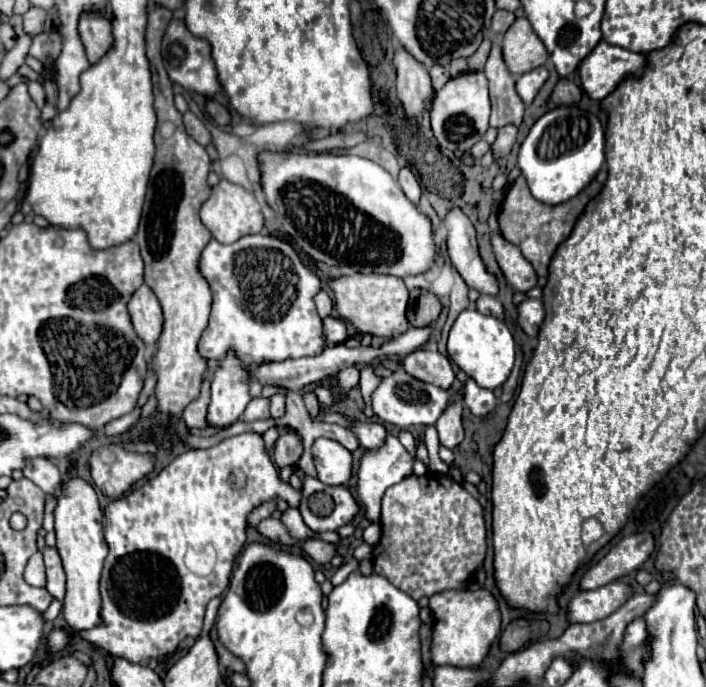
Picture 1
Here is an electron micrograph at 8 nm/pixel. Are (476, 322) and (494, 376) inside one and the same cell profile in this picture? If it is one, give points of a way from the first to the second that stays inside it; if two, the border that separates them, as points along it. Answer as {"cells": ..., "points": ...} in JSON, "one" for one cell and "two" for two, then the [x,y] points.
{"cells":"one","points":[[489,359],[497,370]]}

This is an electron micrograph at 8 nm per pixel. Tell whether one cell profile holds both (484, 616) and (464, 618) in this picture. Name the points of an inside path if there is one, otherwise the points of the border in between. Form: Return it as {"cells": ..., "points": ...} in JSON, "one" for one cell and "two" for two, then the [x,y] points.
{"cells":"one","points":[[472,609]]}

